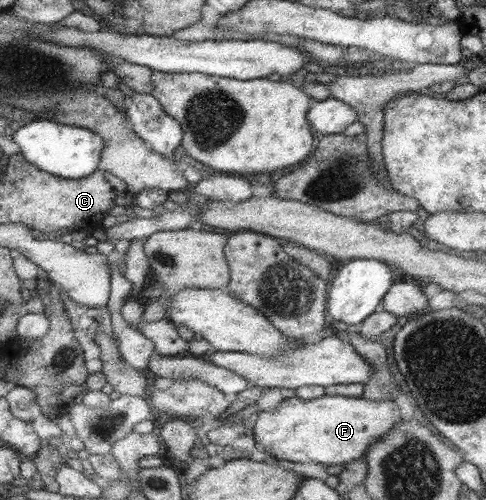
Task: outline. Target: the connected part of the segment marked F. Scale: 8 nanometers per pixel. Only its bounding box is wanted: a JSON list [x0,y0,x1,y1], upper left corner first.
[250,395,399,467]

